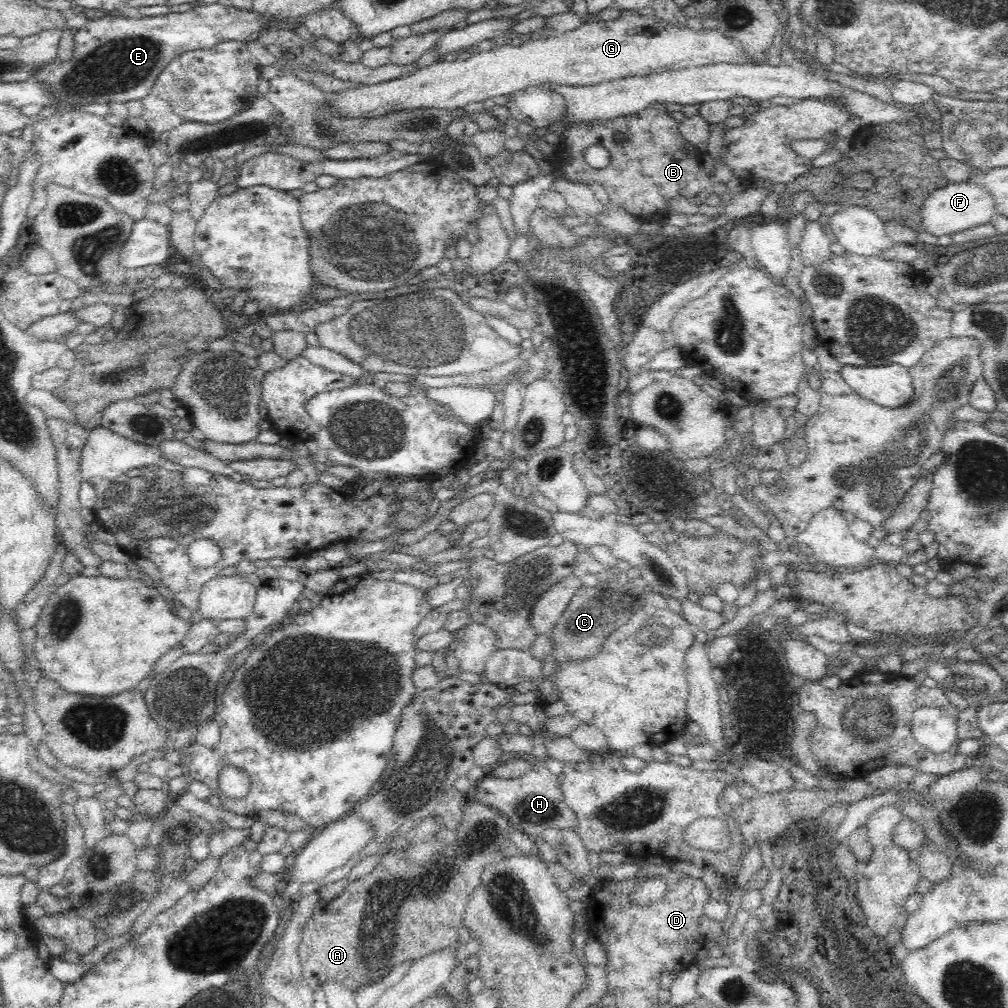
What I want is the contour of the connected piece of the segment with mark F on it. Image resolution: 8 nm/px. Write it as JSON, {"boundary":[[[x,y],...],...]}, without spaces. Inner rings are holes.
{"boundary":[[[969,179],[962,182],[949,182],[946,186],[935,190],[924,199],[919,210],[922,230],[938,237],[991,222],[996,212],[991,194],[979,184],[969,182]]]}

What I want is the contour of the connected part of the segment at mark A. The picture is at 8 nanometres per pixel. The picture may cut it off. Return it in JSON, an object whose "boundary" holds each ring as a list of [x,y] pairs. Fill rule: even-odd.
{"boundary":[[[472,796],[463,803],[463,811],[455,846],[448,844],[440,854],[434,856],[434,860],[424,866],[414,864],[402,868],[401,861],[392,866],[392,870],[390,866],[386,870],[386,854],[383,854],[382,864],[376,866],[375,870],[350,883],[350,886],[344,888],[326,906],[311,914],[303,928],[298,950],[304,980],[311,989],[319,994],[326,980],[339,980],[352,991],[358,986],[386,977],[394,966],[406,960],[420,961],[458,940],[458,930],[463,925],[465,909],[470,896],[481,884],[482,872],[489,865],[522,854],[510,839],[510,834],[516,829],[502,812],[478,802]]]}

